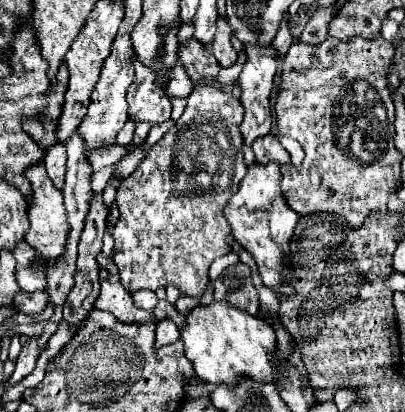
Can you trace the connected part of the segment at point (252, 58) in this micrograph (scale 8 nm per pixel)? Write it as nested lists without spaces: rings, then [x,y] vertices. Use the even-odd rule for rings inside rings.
[[[273,43],[269,45],[245,45],[245,53],[247,53],[247,61],[245,67],[239,75],[241,81],[241,105],[245,107],[245,119],[241,123],[241,133],[245,139],[245,145],[251,145],[255,139],[263,137],[269,133],[271,129],[271,109],[269,109],[269,95],[273,89],[273,77],[277,71],[277,51],[273,47]]]

